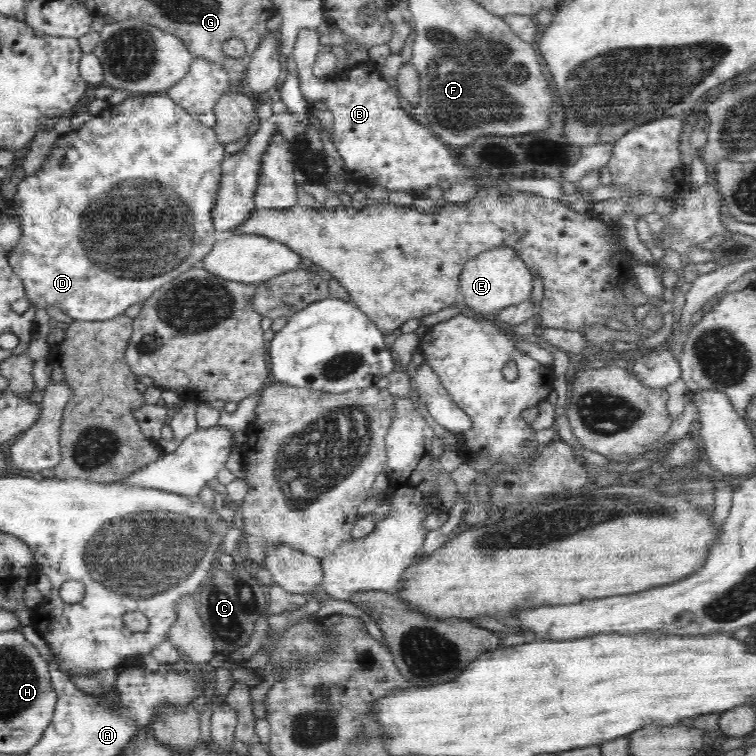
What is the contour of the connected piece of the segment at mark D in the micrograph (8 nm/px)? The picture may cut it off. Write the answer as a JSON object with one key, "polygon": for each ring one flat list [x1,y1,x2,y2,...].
{"polygon":[[166,94,130,95,116,106,108,105,107,109,94,116,89,122,82,124,80,128,61,135,52,145,48,160,32,176,27,176,18,184,18,191,12,200,21,221,22,237,17,246,9,252,8,259,14,274,25,284,25,298,36,308,56,306,74,321,109,320,122,315,133,304,143,303,162,285,174,280,190,267,194,267,196,262,202,260,210,252,215,241,222,237,213,225,212,210,216,206,218,191,221,190,221,164,226,157,224,147,225,145,219,143,212,128,199,123,194,116,173,102]]}

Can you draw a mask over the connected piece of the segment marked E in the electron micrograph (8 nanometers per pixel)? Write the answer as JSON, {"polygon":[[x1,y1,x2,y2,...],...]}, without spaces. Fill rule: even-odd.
{"polygon":[[494,245,484,249,474,260,464,265,459,276,459,290,461,290,460,306,466,313,482,315,484,318,495,318,498,310,516,305,530,299,532,292,532,270,521,259,514,248,509,245]]}

